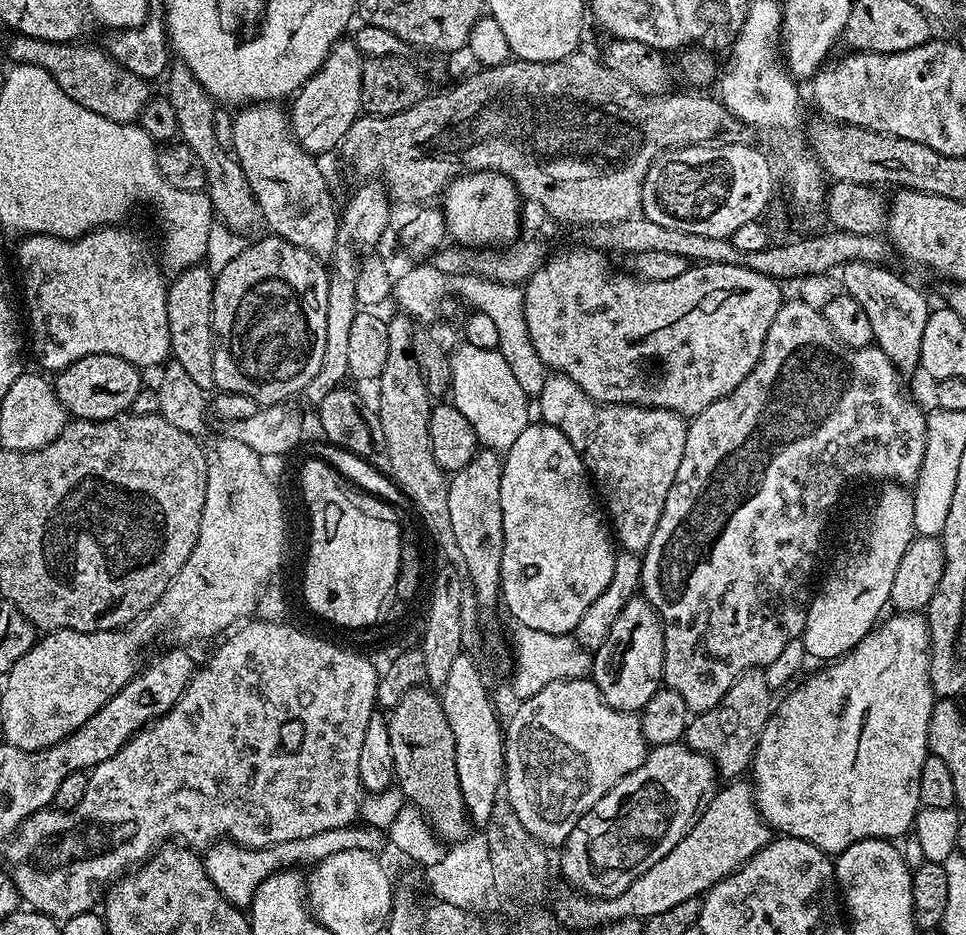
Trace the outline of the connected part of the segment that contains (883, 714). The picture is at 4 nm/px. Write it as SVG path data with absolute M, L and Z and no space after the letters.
M915 612L892 614L892 617L888 621L886 620L877 623L876 627L866 634L866 638L862 638L862 642L858 642L858 646L854 646L850 652L838 660L825 663L821 667L824 669L814 673L805 684L797 683L791 689L793 692L781 704L779 701L773 707L772 715L768 717L766 726L762 730L756 753L752 759L750 776L754 781L756 808L769 828L785 836L793 836L799 840L810 842L810 846L818 846L818 850L829 854L844 852L850 846L854 846L854 842L862 842L866 838L897 838L896 836L902 835L903 832L911 833L916 813L922 807L918 778L922 774L922 762L926 762L926 758L930 755L928 723L934 703L932 683L928 677L930 670L928 622L923 615Z

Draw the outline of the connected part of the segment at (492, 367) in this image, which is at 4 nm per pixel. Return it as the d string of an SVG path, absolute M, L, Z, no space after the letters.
M461 343L449 357L452 370L450 400L474 426L477 441L487 450L501 454L514 446L515 439L532 422L530 397L519 385L498 349L476 348Z

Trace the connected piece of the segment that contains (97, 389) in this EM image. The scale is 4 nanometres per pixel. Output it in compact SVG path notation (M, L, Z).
M90 354L55 373L54 387L69 417L78 420L109 420L131 409L142 387L141 369L117 356Z

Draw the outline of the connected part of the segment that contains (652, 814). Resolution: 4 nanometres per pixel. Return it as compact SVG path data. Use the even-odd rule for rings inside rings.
M687 743L657 744L648 757L626 778L622 778L584 815L576 829L564 841L560 852L560 872L585 896L617 896L634 882L638 874L650 870L654 862L666 858L694 826L696 819L710 806L718 791L718 773L709 756L688 747Z

